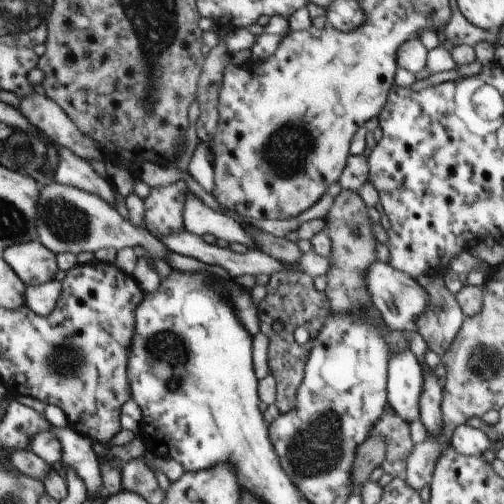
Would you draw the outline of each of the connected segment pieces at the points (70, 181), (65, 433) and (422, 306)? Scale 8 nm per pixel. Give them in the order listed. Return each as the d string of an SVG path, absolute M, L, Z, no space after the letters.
M58 148L59 165L52 178L57 183L72 185L102 197L110 206L116 206L116 195L108 179L96 174L92 165L66 148Z
M72 427L54 428L51 433L62 443L61 460L68 467L73 466L82 477L87 488L87 498L94 500L96 492L104 492L100 477L99 458L93 449L93 441L77 433Z
M376 260L368 269L366 284L373 299L373 306L380 312L388 328L397 331L408 330L408 332L418 330L417 320L426 312L429 294L417 279L388 263Z

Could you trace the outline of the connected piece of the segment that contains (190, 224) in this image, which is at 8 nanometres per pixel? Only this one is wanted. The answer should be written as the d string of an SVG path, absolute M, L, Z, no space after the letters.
M189 191L185 202L184 212L185 230L190 234L201 237L210 233L218 240L238 242L243 244L248 250L258 250L254 237L246 231L243 224L237 220L210 209L198 197Z

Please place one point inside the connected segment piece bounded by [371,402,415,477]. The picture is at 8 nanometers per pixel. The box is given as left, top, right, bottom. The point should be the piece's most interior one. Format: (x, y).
(396, 432)

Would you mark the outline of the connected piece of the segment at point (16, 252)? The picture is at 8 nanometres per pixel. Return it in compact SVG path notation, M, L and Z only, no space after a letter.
M40 240L12 245L3 252L3 259L25 285L40 286L56 280L60 272L56 254Z

